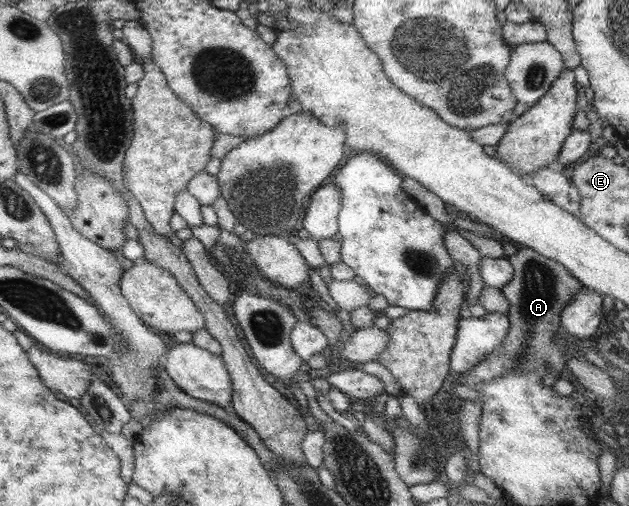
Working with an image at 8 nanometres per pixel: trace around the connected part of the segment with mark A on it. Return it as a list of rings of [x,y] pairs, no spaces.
[[[522,246],[510,256],[505,257],[514,269],[513,277],[500,287],[500,292],[507,300],[508,321],[503,347],[486,355],[479,365],[461,374],[460,385],[472,389],[482,381],[489,381],[500,375],[534,373],[544,376],[548,371],[559,375],[565,369],[563,353],[554,343],[554,334],[561,325],[562,309],[577,290],[584,288],[565,267],[557,260],[539,255],[531,248]]]

